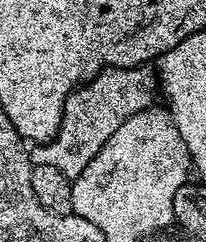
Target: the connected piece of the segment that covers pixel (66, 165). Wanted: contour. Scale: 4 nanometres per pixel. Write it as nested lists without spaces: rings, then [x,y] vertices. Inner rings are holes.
[[[153,67],[102,69],[98,75],[75,88],[64,102],[60,130],[51,140],[35,147],[38,149],[32,152],[33,163],[56,166],[56,170],[61,170],[70,181],[74,181],[84,174],[84,166],[104,150],[108,138],[112,138],[128,118],[151,107],[159,96],[158,74]]]

